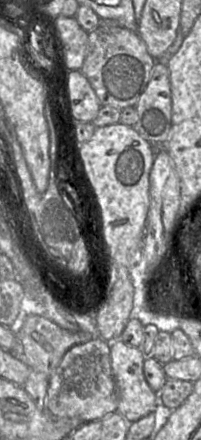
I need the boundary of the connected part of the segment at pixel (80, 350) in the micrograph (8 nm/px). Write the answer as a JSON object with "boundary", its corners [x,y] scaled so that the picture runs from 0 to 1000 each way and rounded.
{"boundary":[[[468,768],[443,777],[368,784],[323,802],[244,859],[229,934],[254,948],[398,952],[413,961],[438,961],[582,934],[592,902],[552,834],[547,780],[507,768]]]}

